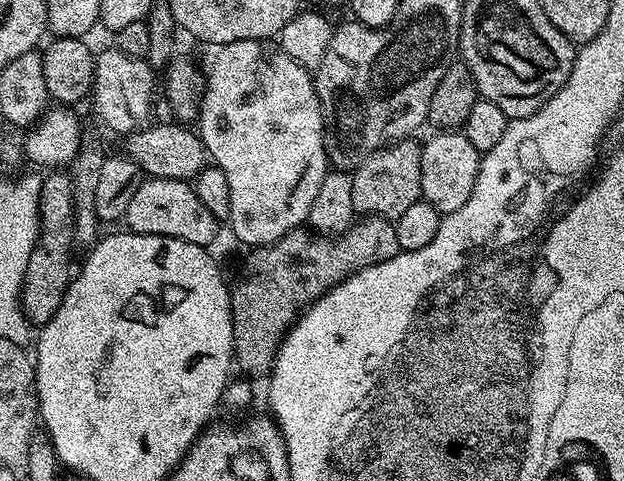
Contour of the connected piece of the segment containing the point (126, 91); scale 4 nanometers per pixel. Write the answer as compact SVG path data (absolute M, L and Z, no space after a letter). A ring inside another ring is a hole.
M110 49L96 56L95 73L93 74L93 89L91 104L97 110L97 115L113 131L118 131L121 137L128 137L134 131L140 131L146 126L149 110L153 107L153 78L155 72L145 59L136 59L127 53Z

